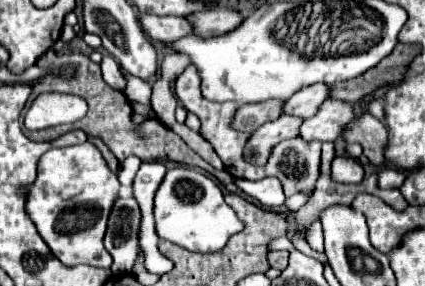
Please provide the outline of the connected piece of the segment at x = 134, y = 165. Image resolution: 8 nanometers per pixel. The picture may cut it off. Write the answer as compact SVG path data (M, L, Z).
M133 155L127 157L127 159L119 165L120 197L128 197L132 194L133 179L135 179L135 173L137 173L139 165L141 165L141 161L139 161L137 157L133 157Z

